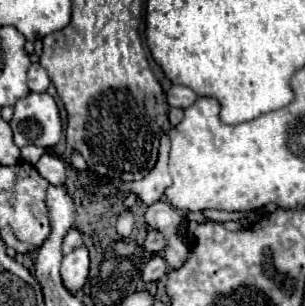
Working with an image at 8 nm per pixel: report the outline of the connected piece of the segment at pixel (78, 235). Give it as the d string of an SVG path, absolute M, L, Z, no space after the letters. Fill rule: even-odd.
M72 228L72 230L66 234L66 238L64 238L62 250L64 250L64 254L68 254L70 250L74 250L74 248L78 248L78 246L82 246L82 230Z

